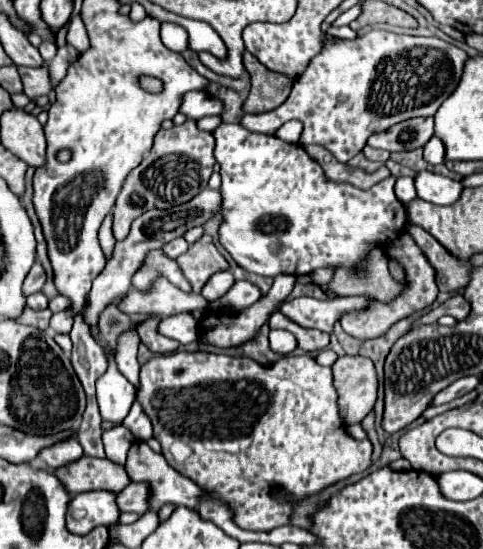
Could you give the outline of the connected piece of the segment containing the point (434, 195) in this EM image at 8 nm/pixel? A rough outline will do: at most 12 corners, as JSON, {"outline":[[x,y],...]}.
{"outline":[[437,173],[415,177],[417,197],[435,205],[451,205],[463,185]]}

